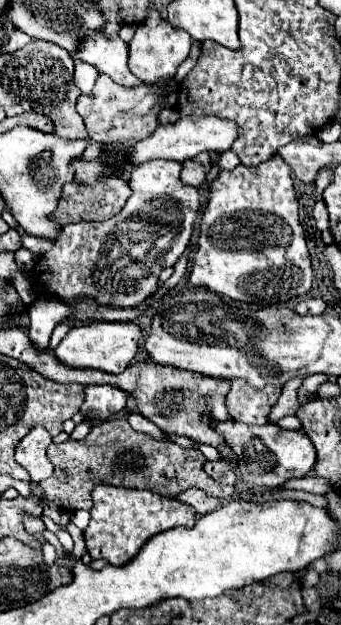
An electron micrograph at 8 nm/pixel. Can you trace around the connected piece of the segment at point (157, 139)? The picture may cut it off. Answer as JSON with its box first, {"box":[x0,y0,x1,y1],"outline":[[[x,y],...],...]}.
{"box":[127,117,239,163],"outline":[[[179,117],[179,121],[175,125],[159,125],[147,139],[137,141],[131,147],[131,153],[127,155],[127,159],[131,159],[131,163],[143,163],[147,159],[171,159],[171,161],[179,161],[183,163],[185,159],[191,159],[203,151],[207,153],[225,153],[231,149],[233,141],[239,135],[239,127],[233,121],[225,121],[219,117]]]}

